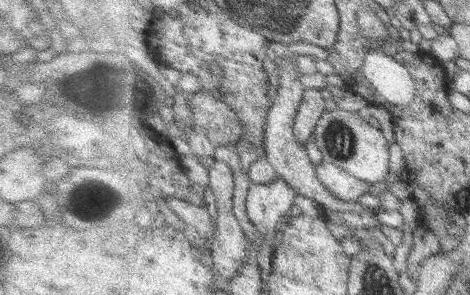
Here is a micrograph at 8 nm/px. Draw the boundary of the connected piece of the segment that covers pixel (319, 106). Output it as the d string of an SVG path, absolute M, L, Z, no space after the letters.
M321 90L305 91L294 125L294 136L298 142L308 143L308 138L315 132L320 117L326 111L326 97Z

